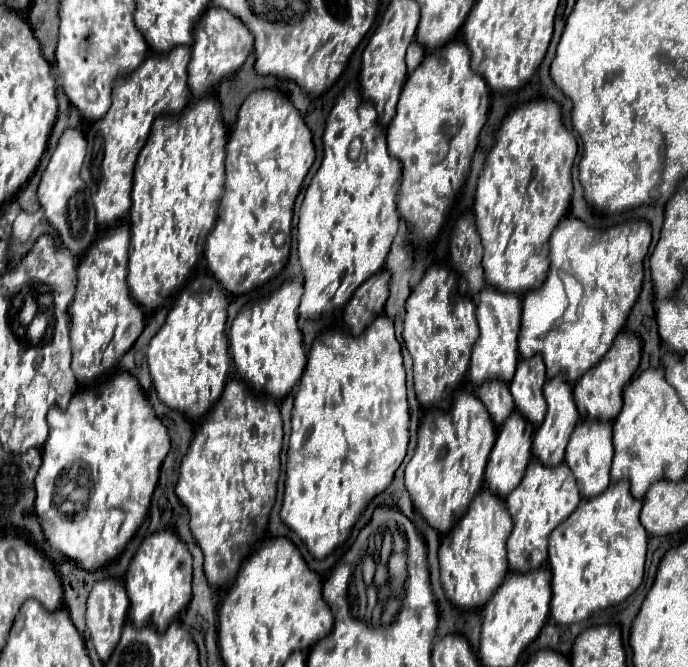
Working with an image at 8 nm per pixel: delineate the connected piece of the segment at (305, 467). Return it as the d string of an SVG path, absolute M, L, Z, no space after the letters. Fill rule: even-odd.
M379 316L363 336L345 332L327 332L317 336L309 352L309 360L293 402L293 432L289 438L285 466L285 496L281 520L307 546L307 550L323 560L339 544L343 544L369 502L379 496L395 478L409 446L409 406L405 370L401 360L401 344L395 338L393 322Z

